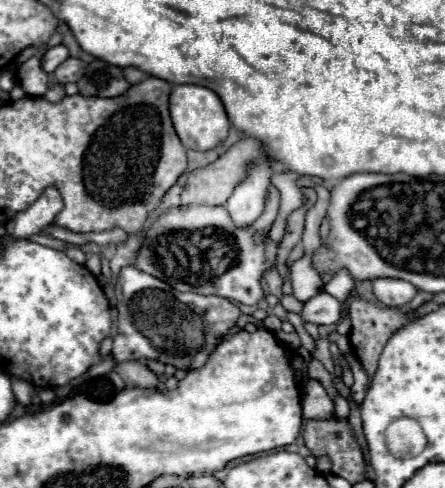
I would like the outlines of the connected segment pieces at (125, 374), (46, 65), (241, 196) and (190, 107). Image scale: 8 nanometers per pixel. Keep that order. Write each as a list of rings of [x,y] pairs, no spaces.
[[[140,360],[116,362],[114,372],[122,376],[126,386],[142,386],[142,388],[156,388],[158,386],[158,376]]]
[[[62,44],[50,48],[50,50],[42,56],[42,68],[44,68],[44,72],[52,74],[68,56],[70,56],[70,54],[68,54],[68,50],[66,50]]]
[[[258,162],[256,166],[252,166],[248,178],[234,188],[232,196],[226,202],[226,208],[238,228],[252,226],[252,222],[262,214],[270,176],[270,166],[266,162]]]
[[[196,84],[174,86],[172,94],[170,94],[170,116],[174,122],[176,134],[186,148],[210,150],[210,148],[218,146],[220,142],[224,142],[228,136],[228,128],[230,128],[228,116],[224,112],[220,98],[210,88],[196,86]]]

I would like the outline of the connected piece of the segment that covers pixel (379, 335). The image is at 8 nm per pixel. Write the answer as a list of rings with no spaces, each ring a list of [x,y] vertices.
[[[356,296],[350,304],[350,318],[352,318],[352,330],[348,334],[348,340],[350,340],[352,352],[356,354],[360,364],[366,368],[368,376],[372,378],[372,374],[376,372],[376,366],[378,366],[380,352],[384,350],[384,344],[390,340],[390,336],[396,330],[400,330],[404,324],[410,324],[412,320],[418,320],[420,316],[414,312],[400,312],[396,308],[380,308],[374,302],[370,302],[362,296]]]

